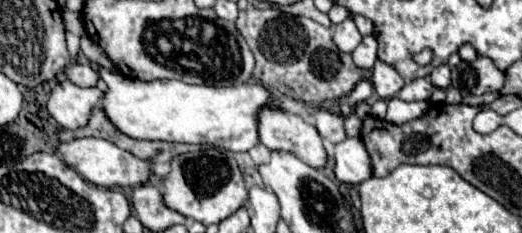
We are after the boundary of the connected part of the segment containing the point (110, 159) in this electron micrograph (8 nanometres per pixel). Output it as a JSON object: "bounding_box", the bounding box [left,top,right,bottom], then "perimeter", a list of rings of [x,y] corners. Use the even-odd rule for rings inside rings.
{"bounding_box":[55,138,149,188],"perimeter":[[[77,138],[71,142],[61,142],[55,148],[57,154],[61,154],[61,160],[77,170],[85,180],[93,182],[95,186],[103,186],[103,188],[125,188],[125,186],[139,186],[143,182],[147,182],[149,178],[149,162],[135,158],[133,154],[117,148],[113,142],[101,140],[101,138]]]}

